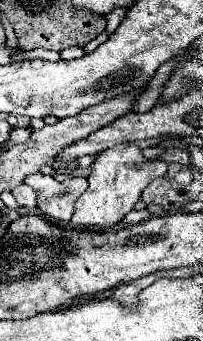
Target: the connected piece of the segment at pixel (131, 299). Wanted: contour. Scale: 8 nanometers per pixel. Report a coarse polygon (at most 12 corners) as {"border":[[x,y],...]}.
{"border":[[163,272],[117,286],[113,296],[135,306],[139,290],[163,278]]}

